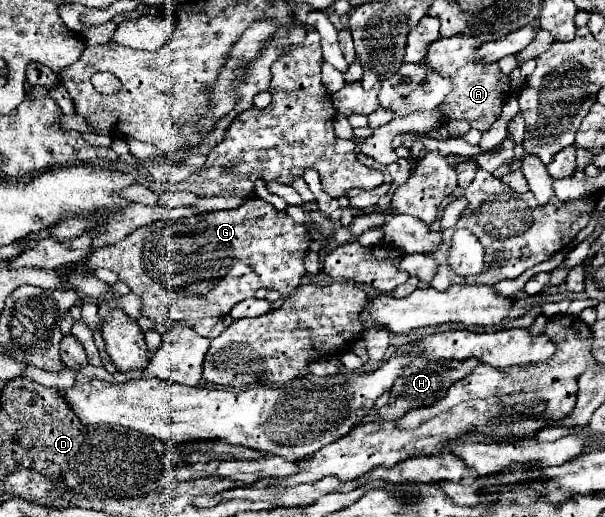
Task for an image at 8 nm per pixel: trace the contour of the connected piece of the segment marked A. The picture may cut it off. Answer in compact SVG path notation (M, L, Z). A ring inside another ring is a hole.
M467 34L439 38L429 46L423 64L433 72L439 72L439 74L451 78L454 84L453 90L440 105L441 119L444 121L466 120L469 121L471 128L487 132L491 128L491 124L501 116L503 104L509 98L511 84L509 84L509 76L505 76L499 70L497 62L493 62L493 64L479 62L479 58L477 58L479 46L481 46L481 40L467 36Z

